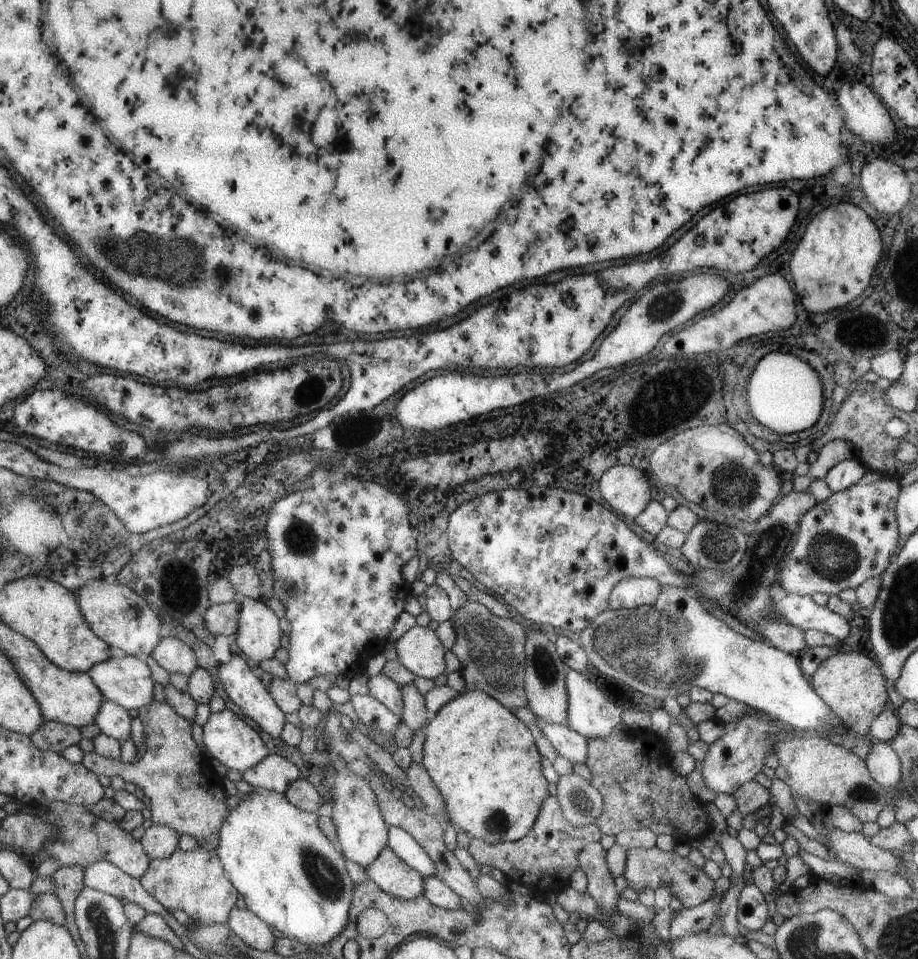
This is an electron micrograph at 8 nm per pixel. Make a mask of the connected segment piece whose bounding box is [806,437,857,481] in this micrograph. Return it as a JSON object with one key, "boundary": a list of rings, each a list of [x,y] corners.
{"boundary":[[[848,437],[826,442],[808,461],[809,469],[806,474],[813,481],[823,479],[835,464],[854,457],[857,446],[853,444],[854,442]]]}

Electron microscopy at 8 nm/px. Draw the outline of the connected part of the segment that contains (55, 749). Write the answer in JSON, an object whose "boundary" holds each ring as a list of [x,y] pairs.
{"boundary":[[[44,720],[42,726],[28,738],[37,750],[60,754],[67,747],[77,745],[83,736],[73,726]]]}

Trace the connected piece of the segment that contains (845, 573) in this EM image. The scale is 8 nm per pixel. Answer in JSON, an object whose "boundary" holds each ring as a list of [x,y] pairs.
{"boundary":[[[883,477],[870,484],[852,484],[841,492],[831,493],[829,498],[815,501],[799,520],[795,542],[785,558],[785,566],[781,566],[776,577],[781,591],[786,594],[834,595],[846,589],[855,589],[859,584],[872,577],[879,577],[890,561],[895,558],[899,532],[895,518],[895,506],[900,485],[895,479]]]}

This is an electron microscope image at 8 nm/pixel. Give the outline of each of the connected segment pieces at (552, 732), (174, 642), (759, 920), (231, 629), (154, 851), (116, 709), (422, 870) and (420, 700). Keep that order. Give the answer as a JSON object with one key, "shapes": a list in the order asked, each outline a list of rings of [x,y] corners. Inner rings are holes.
{"shapes":[[[[537,718],[536,721],[537,726],[532,730],[536,735],[543,734],[555,749],[555,753],[565,758],[572,766],[586,762],[588,749],[585,738],[569,729],[567,725],[555,725]]],[[[175,636],[161,638],[150,656],[169,675],[181,674],[188,678],[192,671],[198,667],[193,650]]],[[[741,885],[736,920],[741,927],[749,931],[761,929],[767,921],[766,903],[757,886]]],[[[238,599],[226,604],[211,604],[203,618],[205,629],[212,637],[234,634],[238,626],[239,608]]],[[[154,823],[144,830],[142,838],[138,841],[151,859],[165,859],[178,849],[180,835],[171,828]]],[[[104,700],[94,719],[94,724],[104,736],[123,743],[131,735],[132,718],[116,703]]],[[[389,825],[386,846],[421,877],[435,876],[434,865],[429,856],[405,830]]],[[[412,683],[400,688],[400,696],[402,701],[402,714],[400,722],[403,723],[412,734],[416,731],[424,729],[430,718],[424,704],[424,696],[421,696]]]]}

